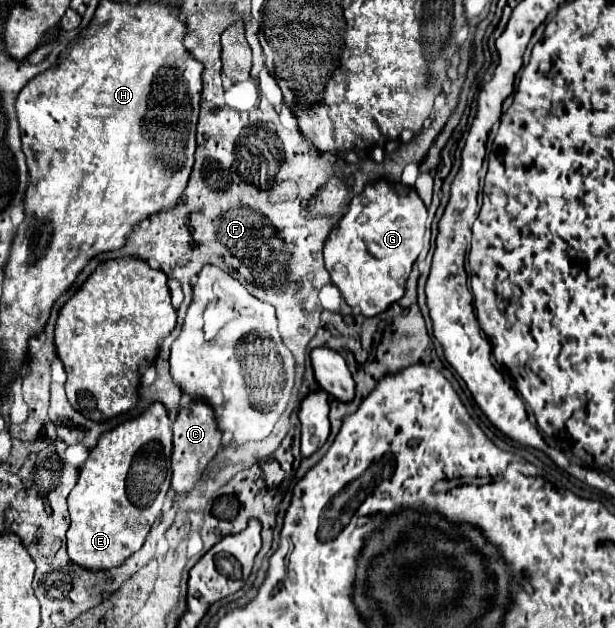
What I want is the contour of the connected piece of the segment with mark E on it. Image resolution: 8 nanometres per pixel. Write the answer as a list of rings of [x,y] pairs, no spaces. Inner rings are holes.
[[[150,402],[136,418],[104,432],[80,472],[78,484],[68,496],[70,530],[66,534],[68,554],[74,562],[88,570],[108,570],[122,564],[130,554],[142,548],[146,534],[162,512],[164,496],[170,488],[170,456],[172,456],[172,420],[162,402]]]

